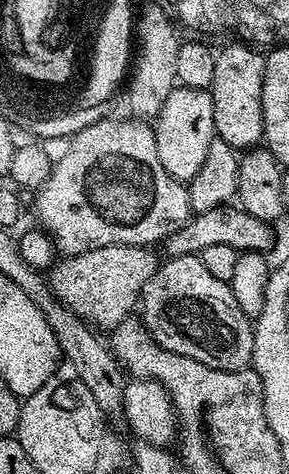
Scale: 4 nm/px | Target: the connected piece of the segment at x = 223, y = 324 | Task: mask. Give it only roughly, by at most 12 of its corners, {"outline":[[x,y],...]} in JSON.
{"outline":[[198,254],[166,258],[140,321],[162,349],[245,370],[252,319]]}

